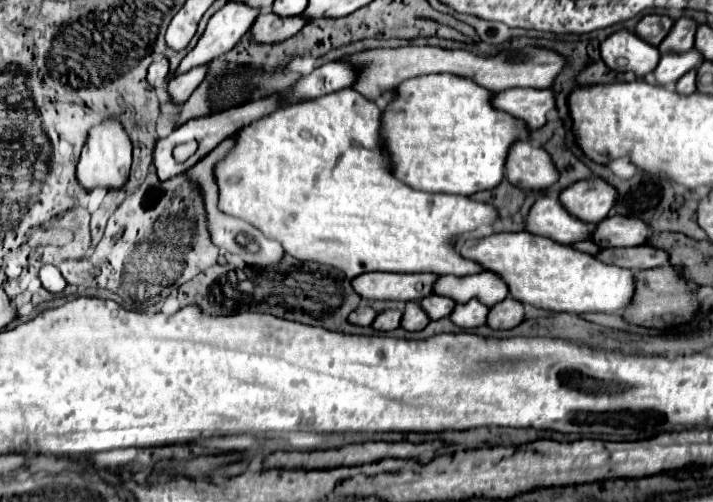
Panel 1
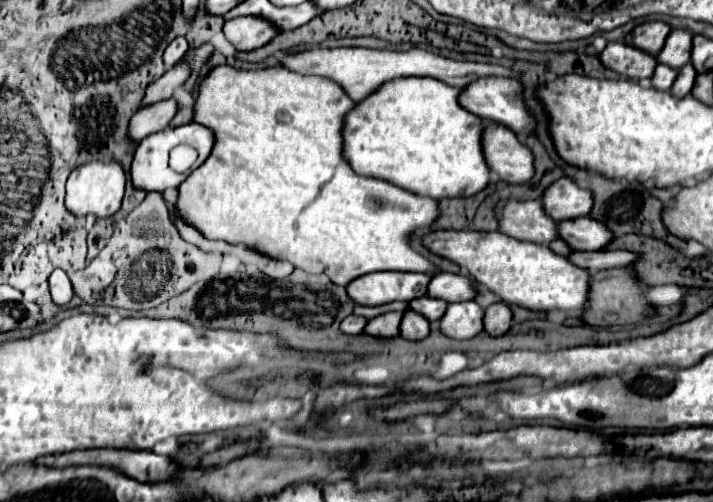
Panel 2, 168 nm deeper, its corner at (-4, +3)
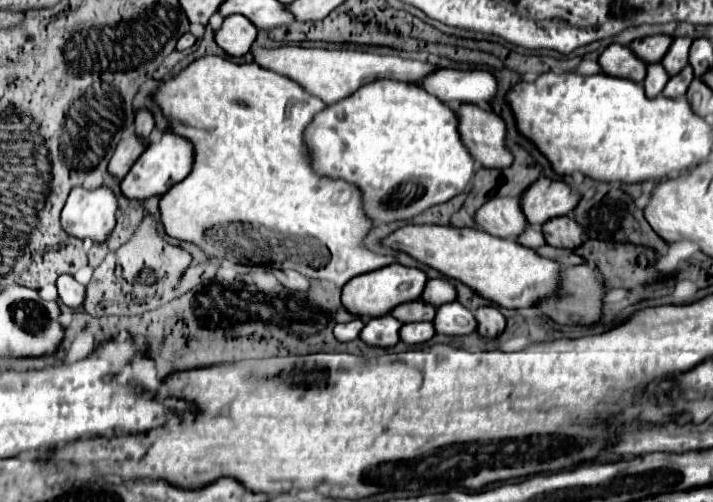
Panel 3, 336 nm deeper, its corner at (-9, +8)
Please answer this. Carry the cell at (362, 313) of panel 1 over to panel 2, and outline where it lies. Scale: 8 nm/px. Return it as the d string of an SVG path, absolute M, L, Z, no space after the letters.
M351 314L351 316L347 316L347 318L341 322L341 330L347 332L347 334L359 334L359 332L363 332L365 324L367 324L367 318Z

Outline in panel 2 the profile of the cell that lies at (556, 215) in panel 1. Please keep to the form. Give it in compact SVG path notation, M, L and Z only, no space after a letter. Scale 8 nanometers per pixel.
M543 200L499 202L497 218L501 232L517 240L549 244L559 238L559 224L545 212Z

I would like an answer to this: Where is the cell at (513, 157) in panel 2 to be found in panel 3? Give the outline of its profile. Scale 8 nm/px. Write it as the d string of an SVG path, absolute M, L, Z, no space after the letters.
M464 103L456 109L456 115L458 133L474 161L494 169L504 169L512 163L512 153L504 145L506 127L496 113L474 103Z

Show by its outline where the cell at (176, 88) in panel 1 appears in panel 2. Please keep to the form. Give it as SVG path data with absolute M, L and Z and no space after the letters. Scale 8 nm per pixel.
M169 98L169 100L161 100L157 104L149 104L143 106L133 118L131 118L131 128L129 128L129 136L139 142L149 134L155 134L157 130L163 130L169 120L177 114L177 100Z

